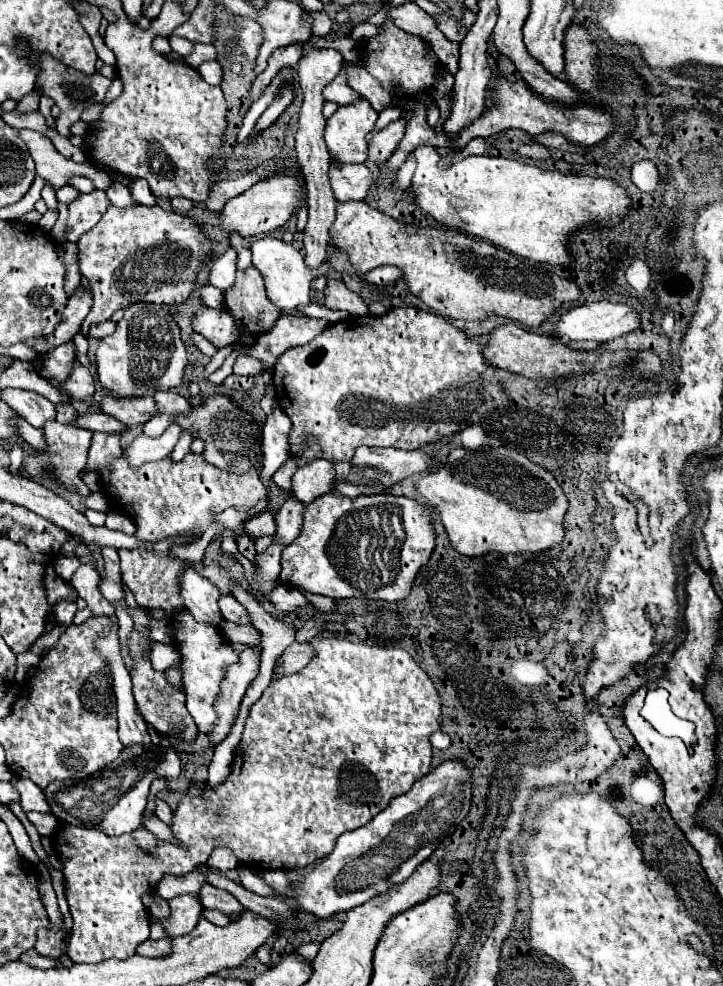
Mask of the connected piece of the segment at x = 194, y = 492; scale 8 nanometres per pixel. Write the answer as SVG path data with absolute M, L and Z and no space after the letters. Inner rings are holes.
M122 454L118 462L112 462L112 468L106 468L100 472L100 478L104 480L104 486L110 488L112 484L112 494L108 494L108 500L116 506L112 510L126 512L136 518L135 536L141 541L158 542L170 536L184 536L188 532L198 532L196 538L202 536L202 532L216 520L216 516L226 510L226 508L252 508L260 500L266 498L266 488L260 480L260 470L262 470L262 456L258 456L258 464L252 472L236 476L230 472L222 472L216 466L210 466L202 454L186 454L182 462L170 462L168 458L156 460L150 464L144 464L140 468L130 468L126 456Z

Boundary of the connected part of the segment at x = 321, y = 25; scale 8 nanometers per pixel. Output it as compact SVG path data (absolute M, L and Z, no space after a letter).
M320 10L320 12L310 12L310 14L314 14L314 34L310 36L310 40L316 38L316 36L324 38L324 36L332 30L332 20L330 20L330 16L328 16L324 10Z

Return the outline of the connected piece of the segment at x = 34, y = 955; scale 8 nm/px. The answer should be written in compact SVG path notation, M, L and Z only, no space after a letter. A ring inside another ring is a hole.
M28 950L28 952L24 952L22 956L20 956L20 960L22 962L28 962L30 966L36 966L36 968L42 968L42 970L46 970L46 968L54 968L58 962L54 962L52 958L42 958L42 954L38 954L36 950Z

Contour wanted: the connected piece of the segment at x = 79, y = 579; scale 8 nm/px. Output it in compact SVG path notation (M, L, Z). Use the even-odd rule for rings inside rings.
M84 562L72 576L72 586L76 588L78 596L84 598L88 602L88 608L92 608L94 616L98 614L106 614L116 622L114 616L114 606L110 606L110 602L106 602L106 598L102 598L102 592L98 590L98 582L102 582L100 574L96 572L94 564Z

